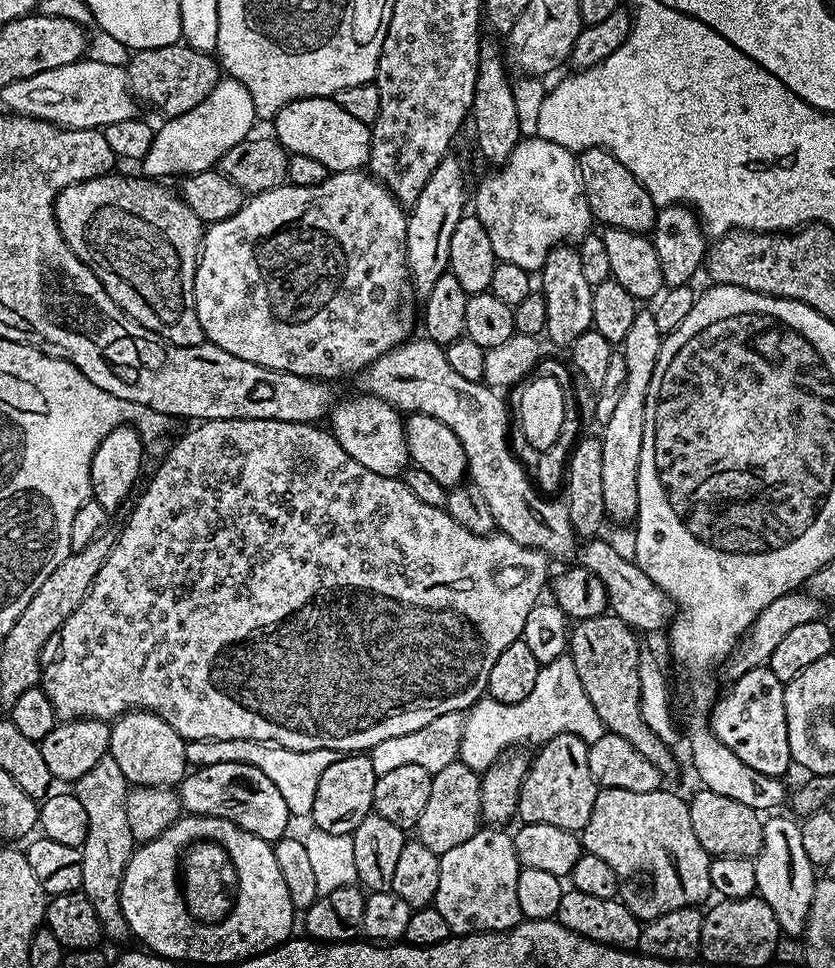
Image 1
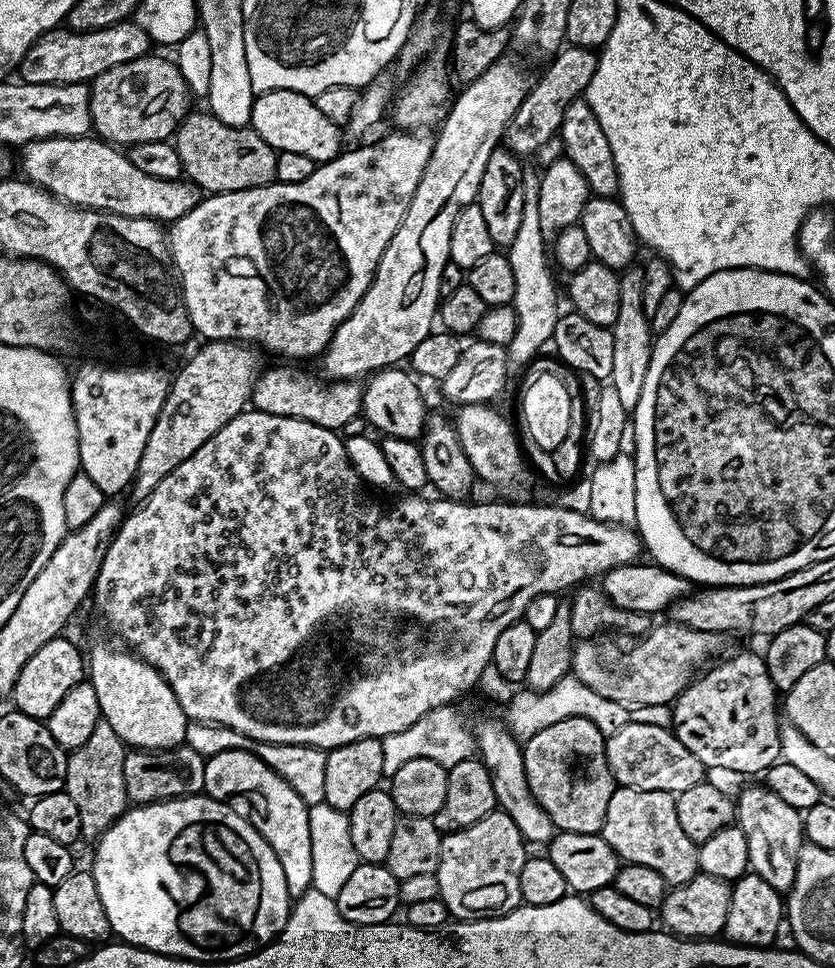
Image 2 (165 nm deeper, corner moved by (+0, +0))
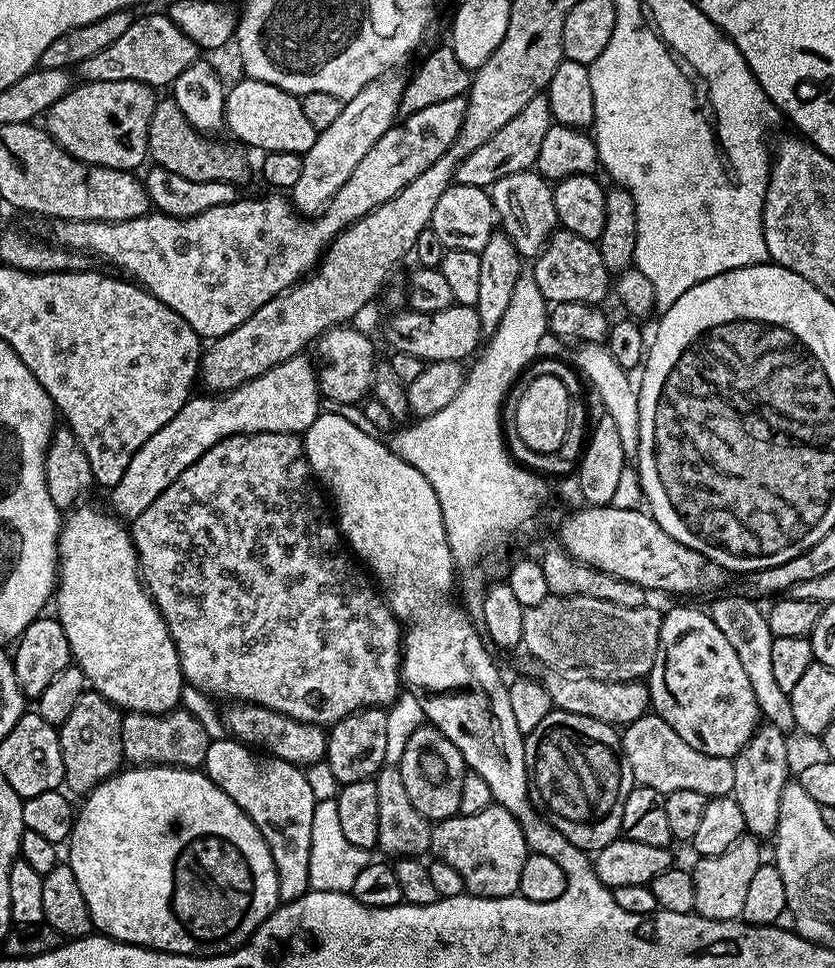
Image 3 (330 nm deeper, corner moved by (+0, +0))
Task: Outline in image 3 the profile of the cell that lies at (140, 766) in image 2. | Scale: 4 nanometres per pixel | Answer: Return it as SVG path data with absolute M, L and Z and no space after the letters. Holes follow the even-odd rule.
M177 706L171 712L164 712L160 716L158 714L150 714L149 712L124 712L124 721L122 722L122 750L124 751L124 759L132 766L151 766L154 764L165 764L171 768L194 768L199 769L203 765L206 758L206 750L208 749L209 738L206 734L206 729L202 726L202 722L198 722L195 711L187 712L184 706Z

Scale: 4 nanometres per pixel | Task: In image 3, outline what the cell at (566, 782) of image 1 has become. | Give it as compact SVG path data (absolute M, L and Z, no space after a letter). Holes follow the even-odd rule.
M554 710L550 714L546 714L546 718L542 718L542 722L538 722L538 726L534 726L532 732L525 735L524 757L526 758L526 770L528 771L528 786L539 811L544 819L548 820L567 840L574 842L574 846L578 846L581 853L595 854L601 852L606 846L610 846L610 842L614 842L621 835L622 810L626 806L626 798L632 793L634 781L632 771L630 771L628 763L624 760L621 733L613 725L598 722L594 718L586 718L582 714L570 714L569 712Z

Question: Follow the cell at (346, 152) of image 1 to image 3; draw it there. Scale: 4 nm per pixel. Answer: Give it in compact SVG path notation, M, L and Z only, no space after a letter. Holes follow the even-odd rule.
M240 78L233 88L231 85L227 89L224 98L224 122L227 131L232 131L237 136L233 137L241 145L249 149L260 148L261 153L290 150L303 154L310 150L310 146L314 146L317 136L314 126L310 126L306 113L302 111L300 97L261 80Z

